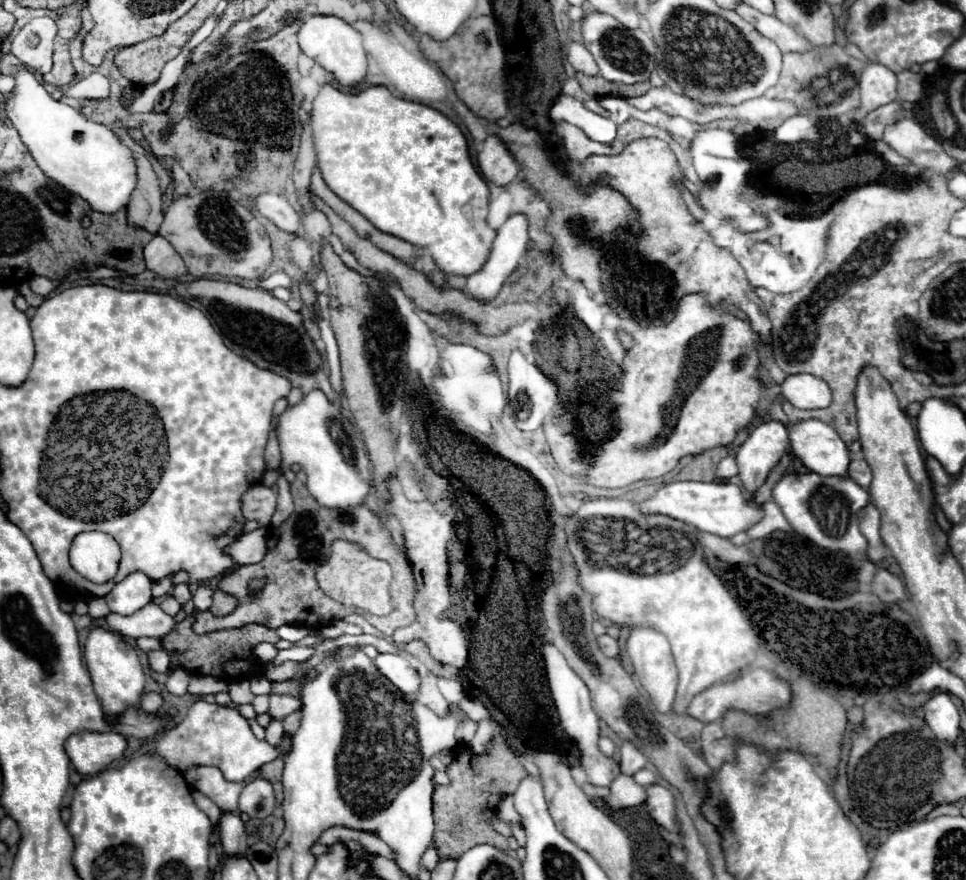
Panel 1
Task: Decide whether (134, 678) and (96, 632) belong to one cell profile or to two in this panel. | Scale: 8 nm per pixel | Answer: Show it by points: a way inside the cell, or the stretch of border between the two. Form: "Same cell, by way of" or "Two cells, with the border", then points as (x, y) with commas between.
Same cell, by way of (109, 659)

